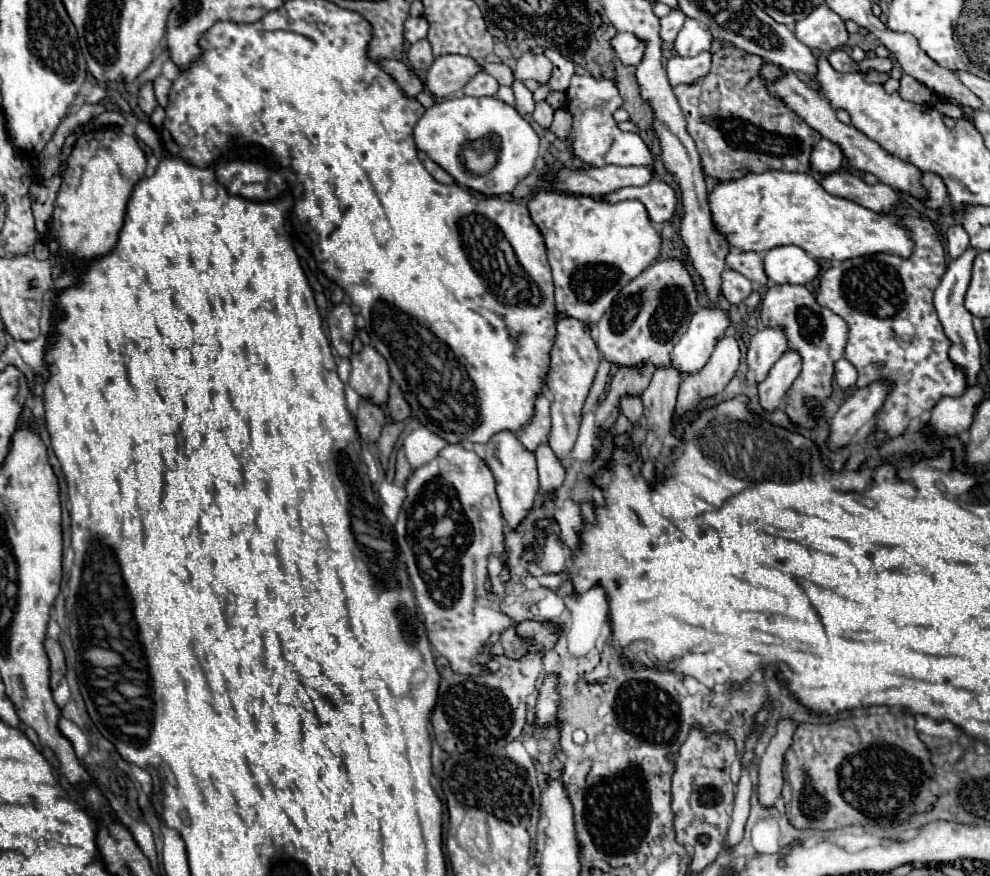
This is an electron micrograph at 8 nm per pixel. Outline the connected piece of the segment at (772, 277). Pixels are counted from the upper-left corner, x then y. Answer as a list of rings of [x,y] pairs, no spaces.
[[[775,247],[763,257],[765,275],[773,283],[805,285],[819,275],[819,263],[801,247]]]

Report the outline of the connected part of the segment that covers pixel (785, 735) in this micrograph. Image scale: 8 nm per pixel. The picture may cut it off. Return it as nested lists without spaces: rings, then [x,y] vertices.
[[[779,719],[775,735],[769,739],[765,753],[759,761],[757,797],[763,807],[773,807],[781,797],[783,787],[783,755],[793,743],[797,723],[793,719]]]

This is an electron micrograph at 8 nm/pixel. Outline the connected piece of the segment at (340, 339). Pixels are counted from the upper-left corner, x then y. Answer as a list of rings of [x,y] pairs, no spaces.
[[[339,303],[327,317],[329,339],[339,357],[347,359],[351,355],[351,341],[355,337],[355,315],[347,303]]]

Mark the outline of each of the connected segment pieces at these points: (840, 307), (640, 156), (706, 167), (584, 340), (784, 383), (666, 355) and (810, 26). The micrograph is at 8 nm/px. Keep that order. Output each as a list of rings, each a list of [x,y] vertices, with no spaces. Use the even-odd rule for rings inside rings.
[[[901,217],[899,225],[907,229],[913,235],[915,247],[911,257],[899,257],[899,255],[889,255],[889,253],[875,253],[875,255],[865,255],[865,257],[855,257],[847,261],[833,263],[827,271],[819,275],[819,287],[817,287],[817,303],[821,307],[831,309],[835,315],[839,315],[847,327],[849,327],[849,337],[847,337],[847,347],[845,347],[845,359],[853,363],[853,367],[859,373],[857,383],[847,389],[845,393],[851,395],[855,389],[867,387],[871,383],[889,383],[891,391],[885,397],[885,403],[875,419],[873,431],[875,433],[885,433],[887,439],[899,437],[911,419],[915,417],[925,417],[935,403],[941,397],[959,397],[965,393],[967,383],[965,375],[949,361],[947,351],[949,351],[949,339],[943,333],[941,321],[937,317],[935,305],[933,305],[933,291],[941,283],[941,277],[945,275],[947,263],[945,263],[945,251],[943,245],[931,225],[929,219],[919,219],[919,217]],[[895,319],[909,319],[915,325],[915,347],[901,347],[895,339],[895,333],[891,329]]]
[[[573,75],[571,85],[567,89],[569,97],[569,111],[573,113],[575,125],[573,125],[573,151],[575,155],[593,165],[593,167],[603,167],[603,165],[651,165],[653,155],[643,143],[643,139],[637,133],[623,133],[617,129],[617,123],[613,119],[613,111],[621,107],[621,97],[613,81],[609,79],[595,79],[591,75]]]
[[[733,47],[713,53],[711,71],[691,85],[677,85],[675,95],[693,137],[705,175],[729,181],[749,171],[809,171],[809,153],[821,139],[797,113],[767,93],[759,79],[761,59]]]
[[[563,317],[557,323],[557,337],[551,349],[551,373],[547,375],[547,389],[555,395],[555,401],[551,405],[551,419],[553,419],[551,437],[555,437],[555,455],[559,461],[565,461],[575,445],[581,423],[581,407],[585,403],[597,367],[599,367],[599,351],[585,323],[572,317]]]
[[[787,351],[769,371],[767,379],[757,385],[757,395],[763,411],[773,413],[781,407],[785,391],[801,373],[801,357],[793,351]]]
[[[659,259],[619,291],[613,305],[597,323],[597,347],[603,359],[617,367],[641,367],[645,363],[651,363],[655,369],[667,367],[673,345],[679,343],[697,309],[695,285],[683,263]]]
[[[825,3],[795,25],[795,37],[813,51],[833,51],[847,43],[843,19]]]

